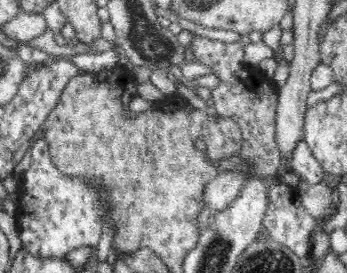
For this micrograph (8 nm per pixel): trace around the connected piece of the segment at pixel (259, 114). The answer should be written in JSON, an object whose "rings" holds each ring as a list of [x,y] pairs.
{"rings":[[[194,36],[190,44],[191,59],[212,67],[220,83],[211,91],[214,111],[236,122],[242,133],[242,146],[227,161],[215,163],[217,171],[243,172],[247,182],[257,178],[277,180],[284,171],[284,160],[275,142],[278,89],[260,70],[244,65],[246,50],[241,41],[221,42]]]}

